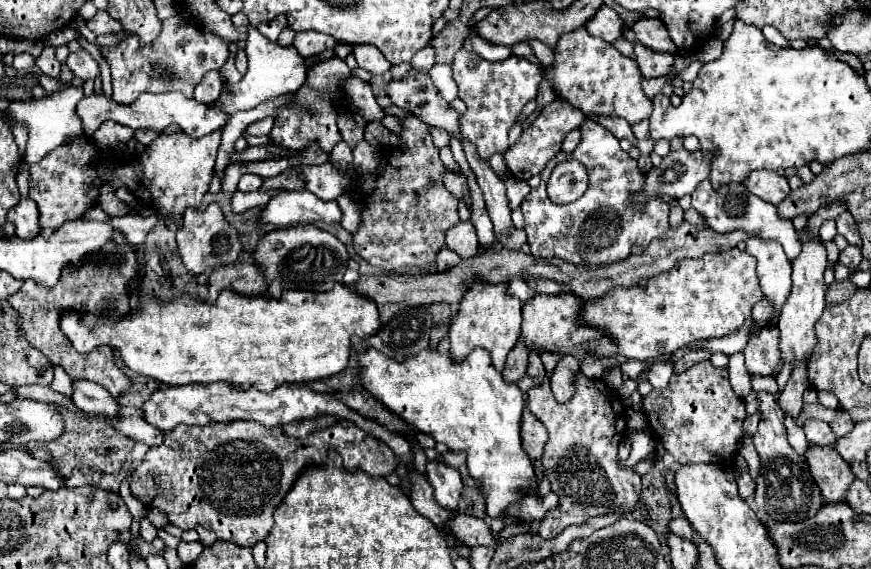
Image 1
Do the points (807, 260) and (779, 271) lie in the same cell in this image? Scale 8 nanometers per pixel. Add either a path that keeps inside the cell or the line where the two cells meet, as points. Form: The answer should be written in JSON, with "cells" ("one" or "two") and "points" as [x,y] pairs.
{"cells":"two","points":[[777,318],[780,316],[781,308],[783,308],[784,303],[786,302],[786,299],[788,298],[788,295],[791,291],[791,262]]}

